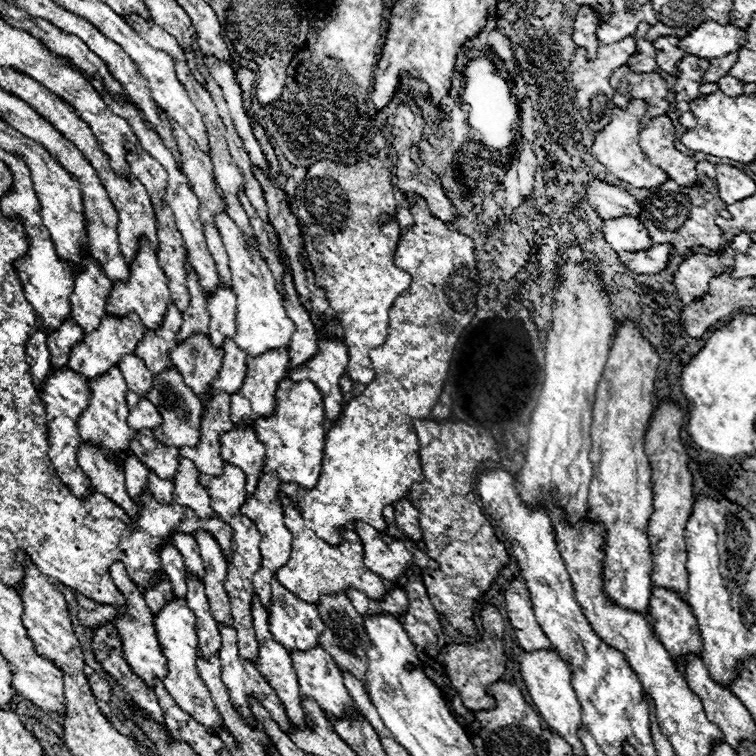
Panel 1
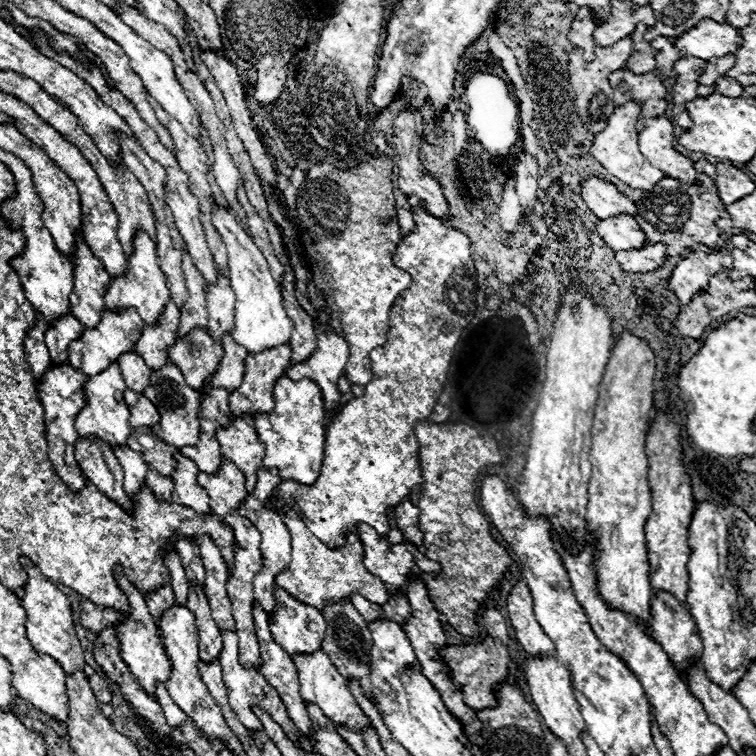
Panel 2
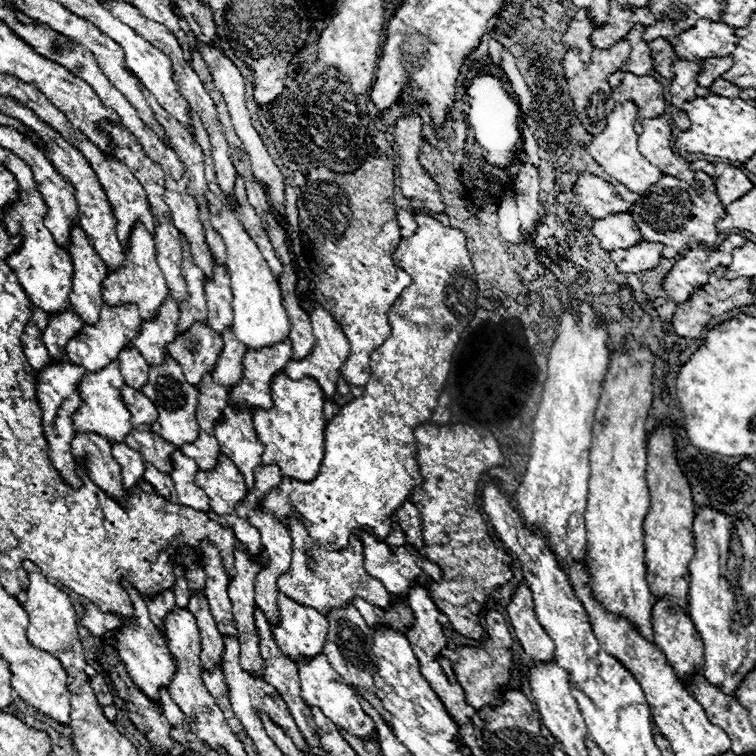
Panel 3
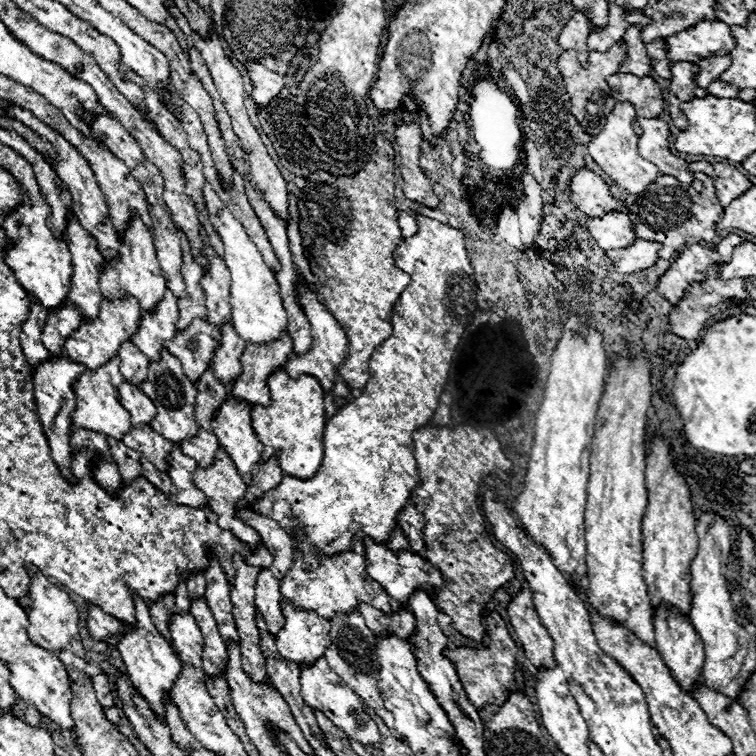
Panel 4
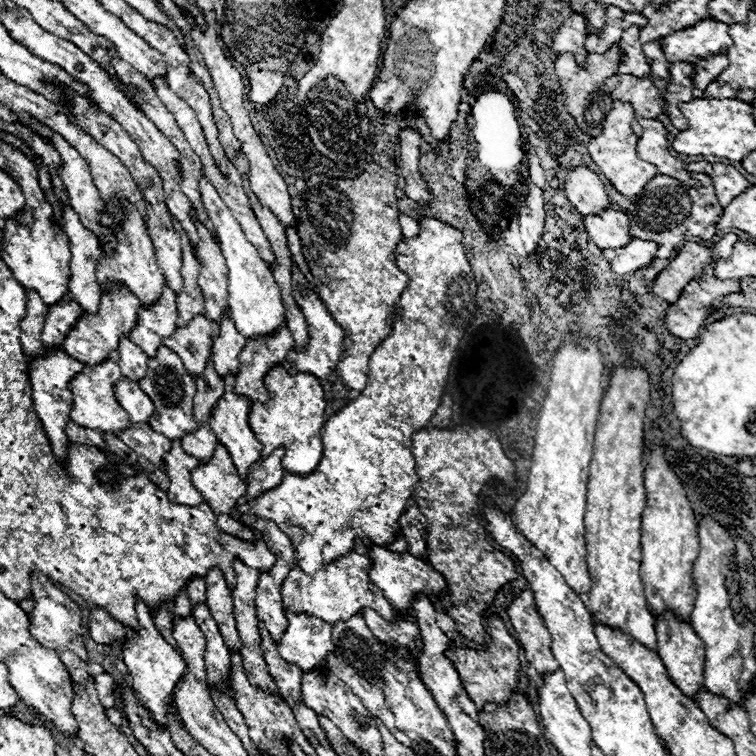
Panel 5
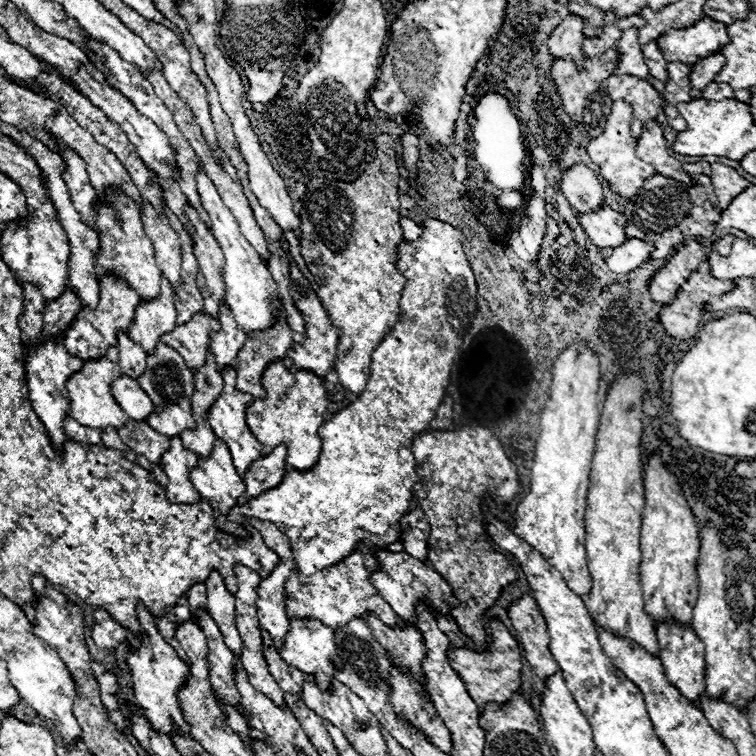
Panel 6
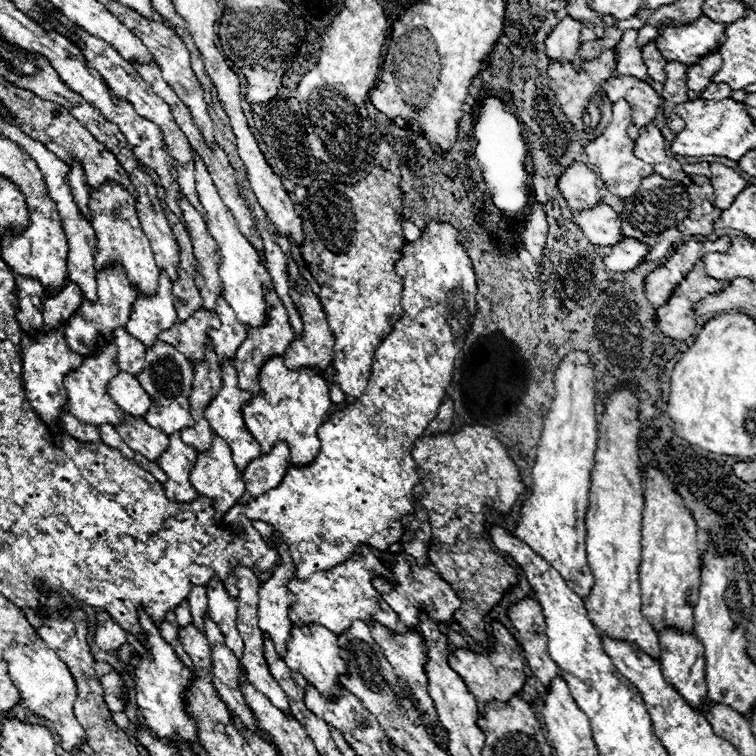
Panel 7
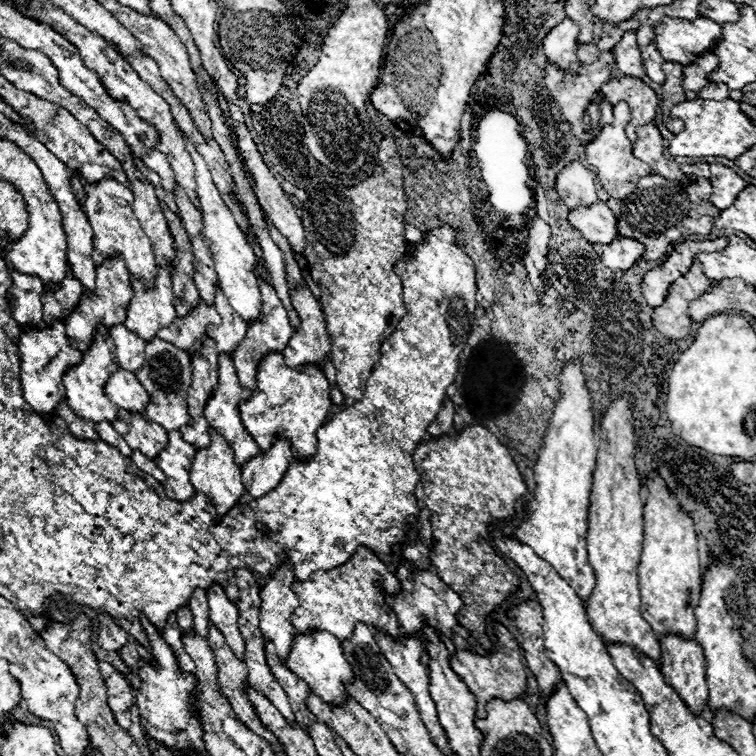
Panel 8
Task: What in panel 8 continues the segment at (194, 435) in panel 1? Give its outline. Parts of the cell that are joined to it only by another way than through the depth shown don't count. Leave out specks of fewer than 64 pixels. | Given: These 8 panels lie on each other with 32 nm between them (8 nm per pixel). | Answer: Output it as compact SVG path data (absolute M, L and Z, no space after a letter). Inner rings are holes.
M154 336L150 342L146 342L144 366L140 370L136 370L136 378L140 378L140 384L144 386L144 390L148 392L148 398L150 398L148 406L144 410L144 416L148 420L158 422L160 426L164 426L166 432L180 430L182 426L192 422L192 418L186 410L186 392L190 388L192 372L190 372L190 358L184 350Z

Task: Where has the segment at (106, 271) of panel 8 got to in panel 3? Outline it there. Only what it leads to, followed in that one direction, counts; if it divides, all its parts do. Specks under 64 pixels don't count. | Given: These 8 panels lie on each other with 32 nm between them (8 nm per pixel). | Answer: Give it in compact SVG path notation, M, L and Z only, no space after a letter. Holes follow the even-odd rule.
M134 302L118 304L118 306L104 304L100 310L98 322L92 326L84 324L80 334L76 334L76 338L68 340L66 356L76 366L84 366L88 372L96 372L96 370L104 368L108 362L112 362L120 354L120 350L126 344L130 344L132 338L136 338L136 334L140 332L140 326L142 326L142 318L140 318L140 312Z

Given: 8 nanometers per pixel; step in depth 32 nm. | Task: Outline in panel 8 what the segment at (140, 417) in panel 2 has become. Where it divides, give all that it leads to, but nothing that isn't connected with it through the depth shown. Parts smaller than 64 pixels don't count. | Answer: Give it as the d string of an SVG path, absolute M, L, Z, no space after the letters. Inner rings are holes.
M118 368L116 374L108 378L108 382L104 384L104 394L118 408L132 410L138 414L142 414L144 406L148 404L148 394L144 386L138 382L134 372L128 372L124 368Z

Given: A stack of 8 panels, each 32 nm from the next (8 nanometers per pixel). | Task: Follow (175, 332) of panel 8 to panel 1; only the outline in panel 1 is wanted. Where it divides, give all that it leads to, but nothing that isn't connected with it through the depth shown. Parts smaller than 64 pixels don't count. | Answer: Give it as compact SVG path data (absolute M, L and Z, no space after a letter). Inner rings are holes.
M198 332L192 334L192 338L178 342L170 350L170 358L184 376L186 386L192 386L192 392L206 402L210 396L210 384L222 364L222 348L212 346L210 338Z

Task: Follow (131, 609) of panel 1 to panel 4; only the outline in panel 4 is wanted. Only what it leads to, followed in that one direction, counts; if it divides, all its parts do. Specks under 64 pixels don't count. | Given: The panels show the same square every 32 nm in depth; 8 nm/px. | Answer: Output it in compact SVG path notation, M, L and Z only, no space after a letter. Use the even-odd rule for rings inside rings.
M136 596L134 606L136 606L136 626L130 626L128 634L124 634L124 638L118 640L118 650L126 664L128 674L132 678L134 688L150 704L150 708L156 712L156 716L164 720L164 694L170 692L172 682L178 678L178 674L182 670L182 662L176 656L176 652L172 650L172 646L164 640L164 636L152 624L146 602Z

